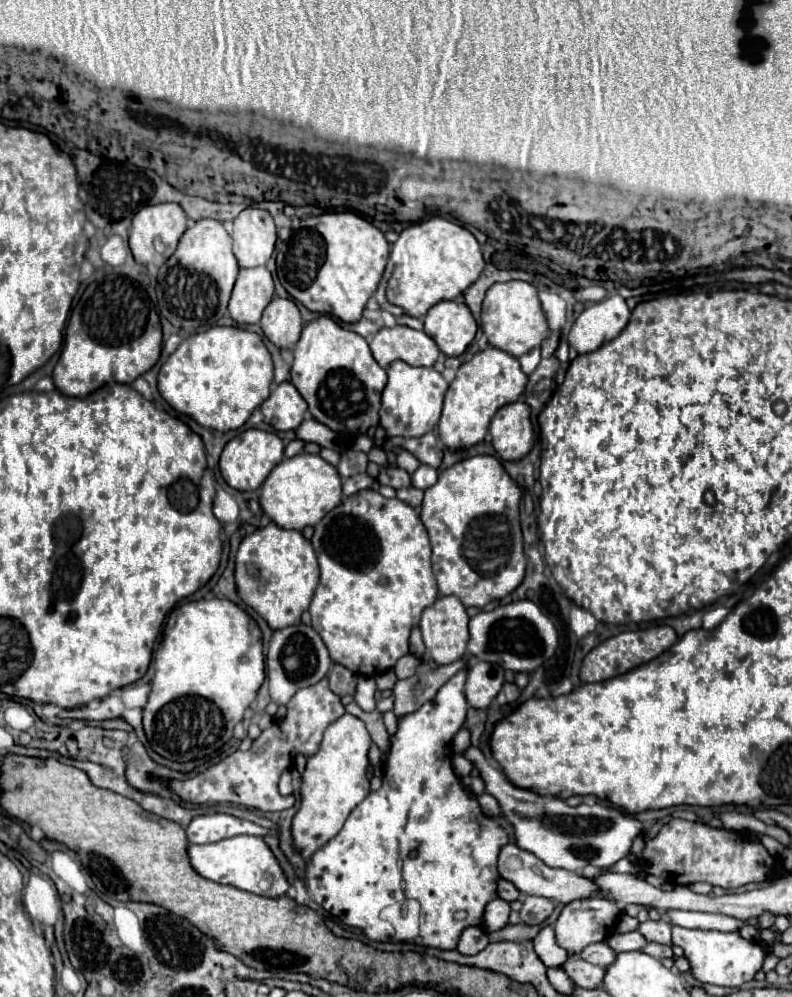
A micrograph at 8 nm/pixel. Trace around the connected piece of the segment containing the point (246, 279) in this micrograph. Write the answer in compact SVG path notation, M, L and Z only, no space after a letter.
M266 267L240 269L228 311L238 325L258 323L274 297L274 281Z

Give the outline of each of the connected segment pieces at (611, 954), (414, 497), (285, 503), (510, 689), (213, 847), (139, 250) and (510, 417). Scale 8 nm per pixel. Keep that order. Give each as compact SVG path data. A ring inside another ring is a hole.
M592 943L582 951L580 957L598 965L598 967L610 967L616 961L618 953L608 943Z
M404 487L404 489L398 489L398 499L410 507L420 507L422 499L424 499L424 491L420 491L416 487Z
M300 453L292 459L282 459L262 485L260 507L282 529L302 531L308 525L316 525L332 507L342 499L342 483L338 471L326 463L320 455Z
M506 683L506 685L502 687L502 691L498 693L496 701L498 701L498 705L500 705L500 707L506 707L506 705L516 703L516 701L518 701L518 697L520 697L518 687L516 687L516 685L512 685L512 683Z
M236 835L236 837L222 839L218 843L188 845L186 853L188 853L190 865L194 867L194 871L198 875L202 875L210 881L222 883L222 885L232 885L236 889L250 891L250 893L256 893L260 897L270 897L270 899L278 899L278 897L286 895L286 891L290 887L276 857L266 847L262 837Z
M160 203L160 205L142 207L134 215L132 231L130 231L130 249L132 249L136 263L144 267L148 265L162 267L168 261L168 257L176 251L178 241L186 231L186 223L188 223L188 217L178 203Z
M522 401L504 405L490 423L492 445L504 461L520 461L532 449L530 407Z

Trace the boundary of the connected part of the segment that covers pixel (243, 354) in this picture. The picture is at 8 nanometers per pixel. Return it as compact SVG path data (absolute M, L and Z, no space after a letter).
M212 327L204 333L184 339L180 347L168 357L158 373L158 391L172 409L192 417L198 425L214 431L232 431L242 427L252 411L270 395L270 383L274 377L272 371L272 357L260 335L238 327Z

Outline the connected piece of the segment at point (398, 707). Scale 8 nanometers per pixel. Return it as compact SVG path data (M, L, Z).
M468 657L460 659L460 663L450 663L444 667L436 667L436 669L426 669L426 671L418 671L416 675L398 681L394 687L394 715L398 719L418 711L424 703L432 701L434 695L438 693L438 689L452 677L456 675L464 665L466 665Z

